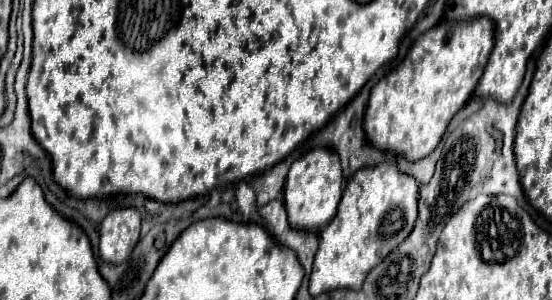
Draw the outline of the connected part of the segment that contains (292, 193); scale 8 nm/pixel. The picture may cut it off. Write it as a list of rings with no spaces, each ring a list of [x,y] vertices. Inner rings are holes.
[[[314,148],[302,158],[298,158],[288,172],[288,180],[284,186],[284,206],[288,210],[288,220],[292,220],[292,226],[296,230],[310,230],[318,232],[322,230],[336,214],[340,196],[342,196],[342,168],[340,158],[334,150],[326,148]]]

